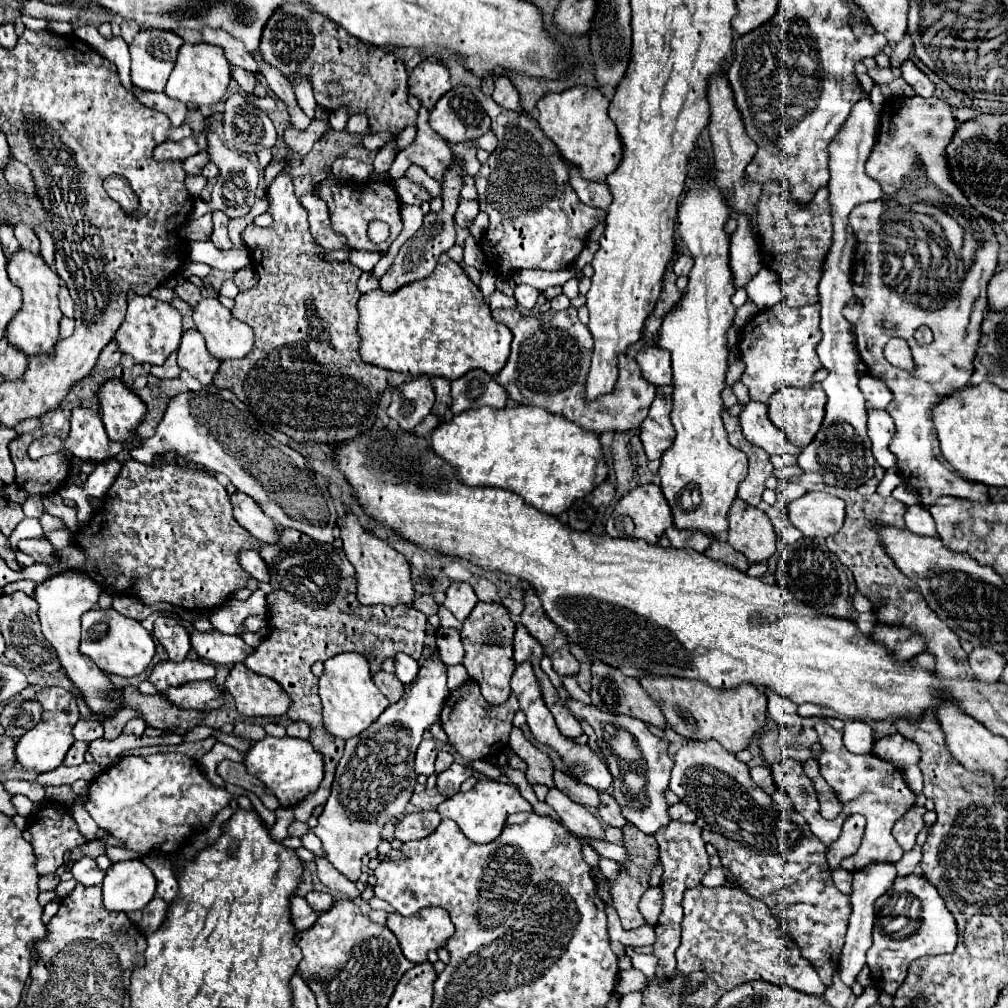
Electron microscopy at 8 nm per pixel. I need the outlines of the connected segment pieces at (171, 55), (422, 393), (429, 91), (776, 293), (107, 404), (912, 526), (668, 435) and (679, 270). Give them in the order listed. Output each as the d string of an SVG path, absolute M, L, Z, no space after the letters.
M140 31L130 45L132 83L144 91L164 91L182 37L166 31Z
M426 375L406 381L392 393L392 403L388 407L388 417L398 421L406 431L412 431L434 405L434 389Z
M436 61L420 63L410 73L408 85L410 85L408 93L414 95L420 101L420 105L424 105L428 111L452 87L448 67L442 65L442 63L436 63Z
M762 267L744 289L748 293L748 301L758 305L758 309L768 309L782 301L782 281L776 271L768 267Z
M118 377L108 379L96 391L96 395L100 399L100 417L108 431L108 437L112 441L128 441L130 445L138 445L134 443L132 435L134 427L138 427L138 423L146 415L146 403L134 391L130 391Z
M920 505L908 507L906 515L906 529L916 533L916 535L924 535L924 537L936 537L936 527L934 527L934 519L928 515L928 511Z
M656 387L656 399L650 407L648 417L644 419L640 427L640 439L644 445L644 451L650 461L660 459L666 451L666 447L672 447L674 443L674 425L670 421L670 409L672 409L672 387Z
M680 255L678 261L674 263L674 273L676 273L676 275L688 275L690 269L692 269L692 265L694 265L692 257L688 257L688 255Z

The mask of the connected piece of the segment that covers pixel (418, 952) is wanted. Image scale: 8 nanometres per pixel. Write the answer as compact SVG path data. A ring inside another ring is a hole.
M426 907L410 917L390 913L386 925L396 935L404 957L412 963L428 961L428 951L444 947L448 935L454 933L450 915L440 907Z

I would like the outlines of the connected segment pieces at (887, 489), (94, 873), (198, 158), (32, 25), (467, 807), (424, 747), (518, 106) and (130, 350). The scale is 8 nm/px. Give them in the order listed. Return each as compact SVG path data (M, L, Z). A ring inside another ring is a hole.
M890 467L890 469L884 473L884 477L882 477L882 481L880 481L876 493L884 495L884 497L890 497L892 491L894 491L900 483L902 483L902 479L900 479L900 471L898 471L898 467Z
M82 857L72 865L72 875L82 885L100 885L104 879L104 871L96 867L96 861L90 857Z
M202 151L202 153L196 153L194 157L188 157L188 159L184 161L184 169L186 169L186 173L190 173L190 175L200 175L200 173L202 173L202 167L204 167L208 161L210 161L210 159L208 159L208 153Z
M22 15L20 19L26 25L26 29L30 29L30 31L50 31L46 19L34 19L34 17L26 17L26 15Z
M482 779L468 793L456 793L438 805L438 813L442 817L456 821L462 833L474 843L494 841L502 833L502 827L508 815L518 813L518 811L532 811L532 805L520 795L518 787L514 787L512 783L494 781L494 779Z
M422 741L416 753L416 773L418 775L432 775L434 773L434 759L436 759L436 745L434 741Z
M498 77L494 81L496 89L494 89L494 95L492 99L504 107L504 109L510 109L510 111L516 111L516 113L524 113L522 109L522 103L520 103L520 93L516 91L516 87L506 79L506 77Z
M132 291L128 293L126 319L116 333L116 341L122 353L132 355L136 363L162 365L168 359L168 355L178 349L180 337L182 337L182 315L170 303L162 303L150 295L142 297Z

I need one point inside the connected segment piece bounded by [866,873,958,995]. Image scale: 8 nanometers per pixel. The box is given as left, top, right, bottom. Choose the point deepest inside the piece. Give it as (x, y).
(888, 960)

